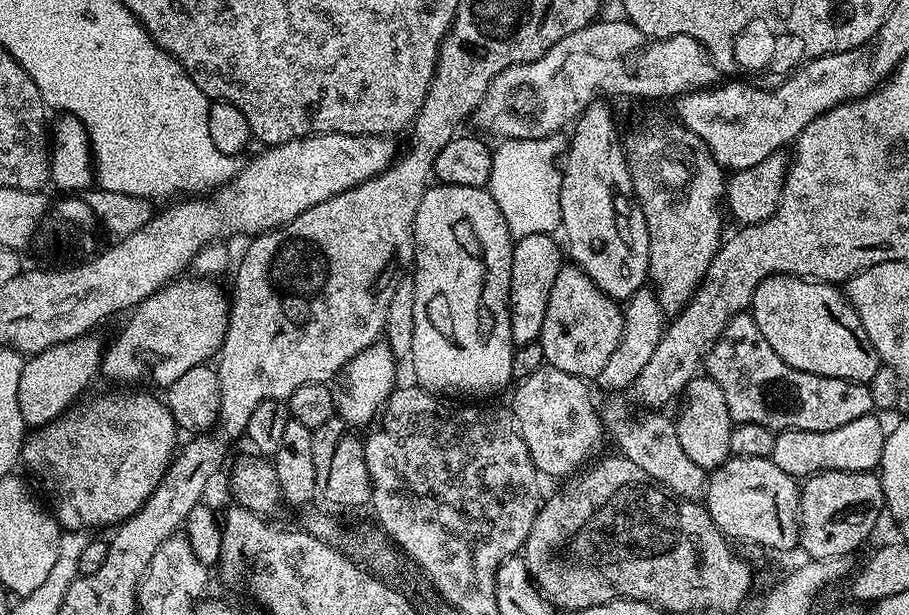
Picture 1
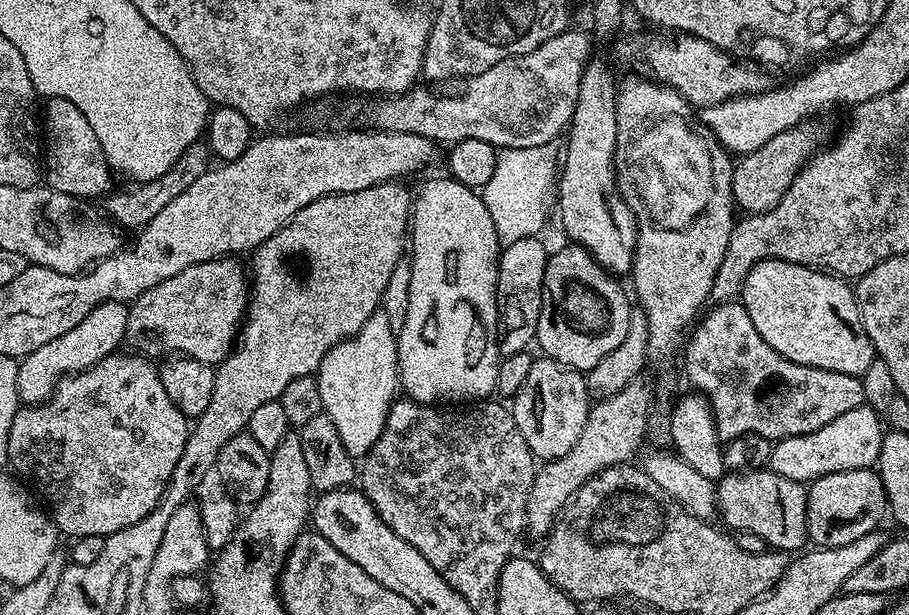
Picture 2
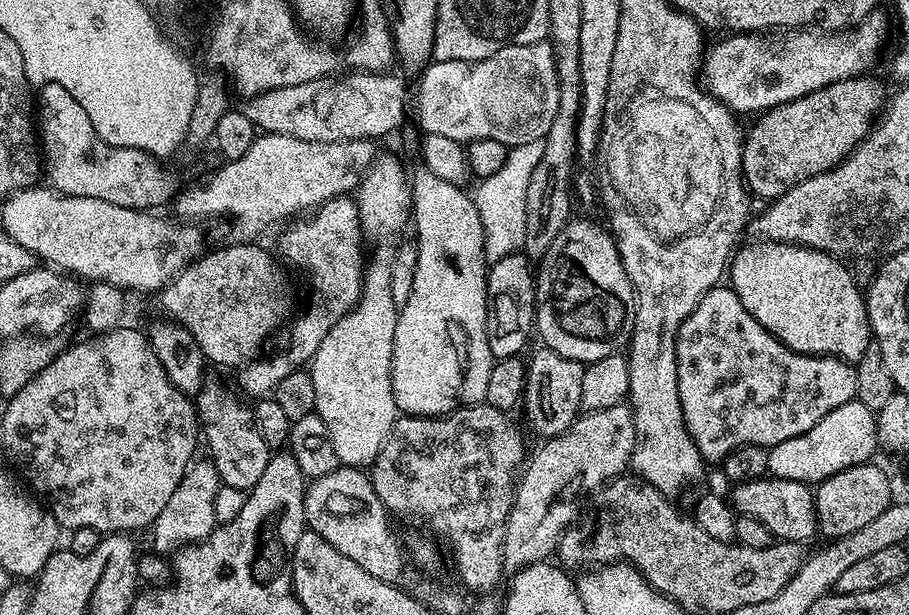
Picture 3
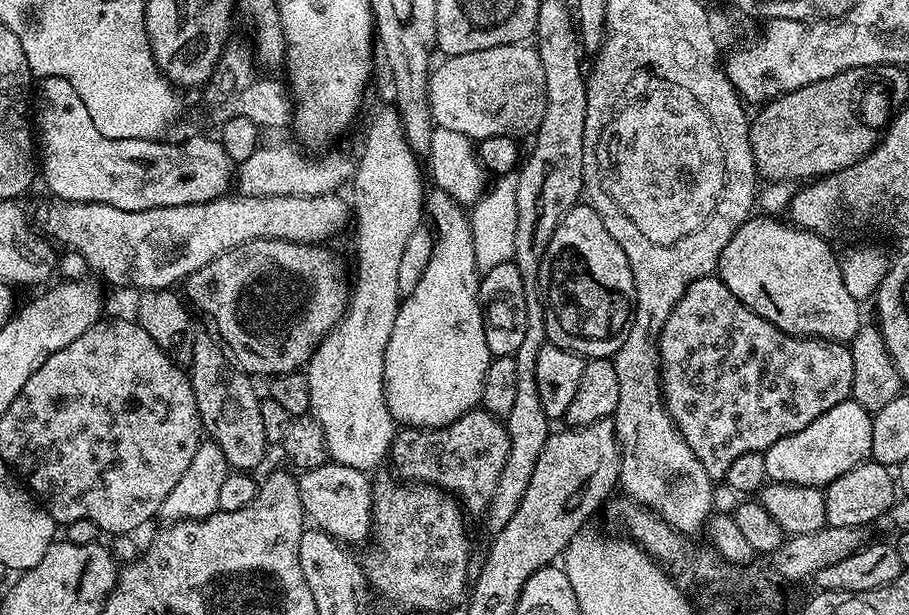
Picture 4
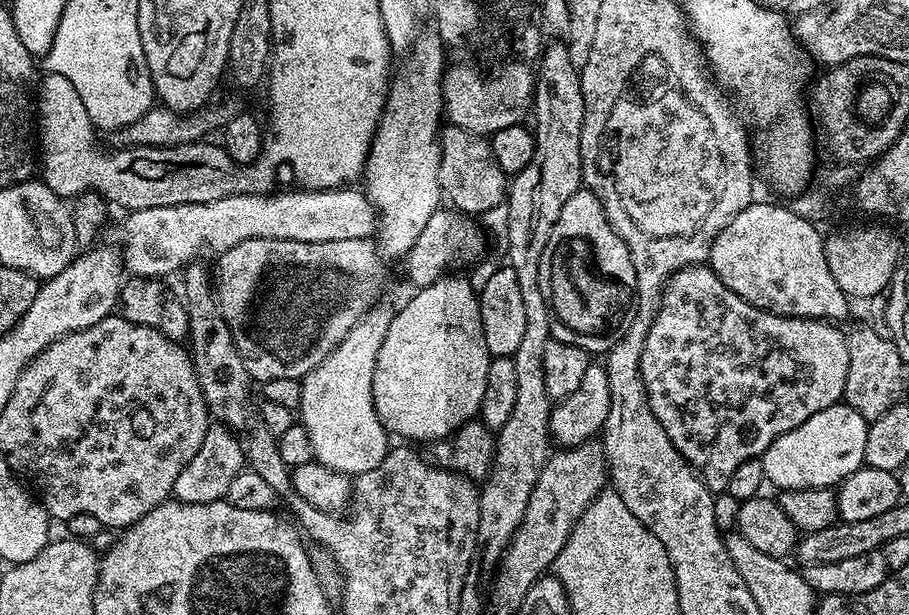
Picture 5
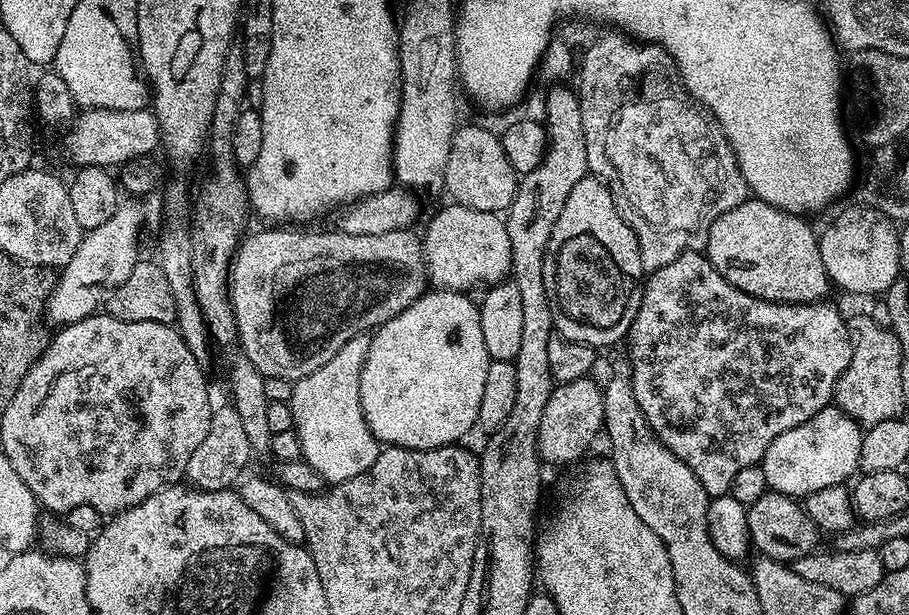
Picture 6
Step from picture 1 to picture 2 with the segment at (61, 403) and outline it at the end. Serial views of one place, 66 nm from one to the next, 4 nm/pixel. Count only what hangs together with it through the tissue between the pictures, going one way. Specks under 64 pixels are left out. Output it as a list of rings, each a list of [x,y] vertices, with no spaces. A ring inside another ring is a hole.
[[[107,300],[100,303],[74,329],[68,330],[59,338],[46,342],[30,355],[19,361],[18,378],[15,386],[21,403],[26,406],[45,402],[56,387],[61,376],[81,372],[96,365],[105,357],[113,355],[119,344],[125,341],[126,322],[129,321],[129,305],[121,300]]]

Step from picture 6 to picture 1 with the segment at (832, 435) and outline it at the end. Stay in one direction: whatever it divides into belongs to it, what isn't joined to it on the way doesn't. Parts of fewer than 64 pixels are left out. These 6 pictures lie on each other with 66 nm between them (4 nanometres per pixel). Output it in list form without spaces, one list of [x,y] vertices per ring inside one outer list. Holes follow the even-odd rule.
[[[879,415],[863,416],[855,422],[846,422],[838,430],[786,430],[776,433],[771,460],[778,470],[797,478],[807,478],[819,472],[870,472],[880,467],[882,446],[886,435]]]

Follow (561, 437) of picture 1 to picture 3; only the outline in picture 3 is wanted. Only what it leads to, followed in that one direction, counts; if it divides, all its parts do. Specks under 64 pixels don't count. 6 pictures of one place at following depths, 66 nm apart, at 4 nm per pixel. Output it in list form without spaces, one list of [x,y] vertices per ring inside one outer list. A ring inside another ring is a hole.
[[[540,346],[527,361],[528,377],[524,387],[522,409],[528,415],[528,424],[540,438],[561,436],[582,412],[582,374],[585,365],[574,358],[562,358],[554,350]]]

